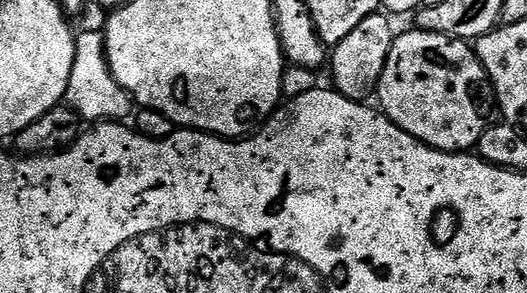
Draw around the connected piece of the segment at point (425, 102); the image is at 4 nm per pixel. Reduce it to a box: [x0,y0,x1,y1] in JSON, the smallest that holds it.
[375,30,490,152]

